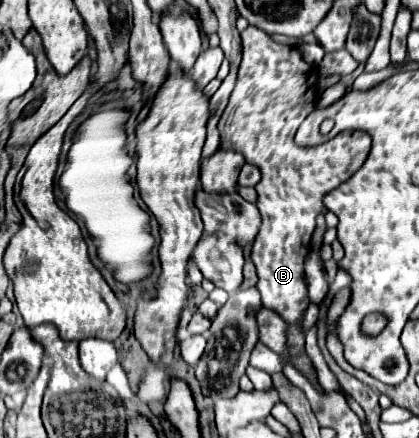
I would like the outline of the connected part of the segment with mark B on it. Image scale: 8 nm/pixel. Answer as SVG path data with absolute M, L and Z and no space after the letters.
M248 26L242 32L242 62L240 62L240 74L236 88L232 92L232 98L224 110L224 118L220 120L220 148L226 150L238 150L244 154L246 162L256 164L262 172L260 184L256 184L258 190L258 210L262 214L262 226L260 234L256 236L254 248L252 248L252 262L258 270L258 284L256 288L262 294L262 304L270 310L274 310L286 324L286 346L290 354L290 362L296 370L300 370L308 382L318 390L324 392L324 388L318 382L318 374L312 366L312 360L308 358L304 350L304 330L302 320L304 312L310 304L308 300L308 288L304 280L304 260L310 252L310 236L316 226L316 216L324 208L324 194L338 188L342 182L346 182L368 158L370 152L370 136L362 130L346 130L335 136L328 142L314 146L314 148L302 148L294 144L294 134L298 126L304 122L304 118L314 110L316 100L316 84L318 84L318 68L308 64L300 50L294 46L278 44L274 42L266 32Z

